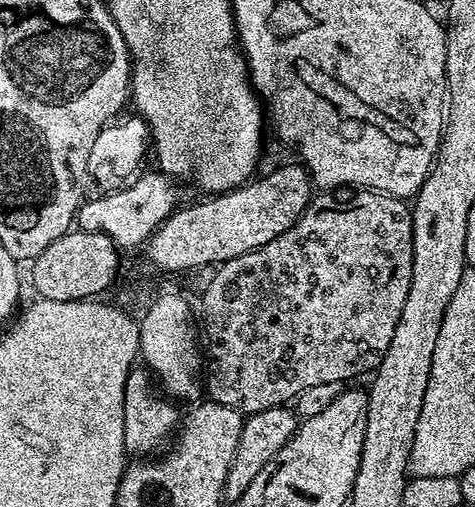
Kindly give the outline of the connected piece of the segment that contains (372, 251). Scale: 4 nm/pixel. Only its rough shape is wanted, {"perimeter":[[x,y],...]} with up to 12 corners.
{"perimeter":[[315,196],[201,290],[243,415],[377,369],[412,209]]}

